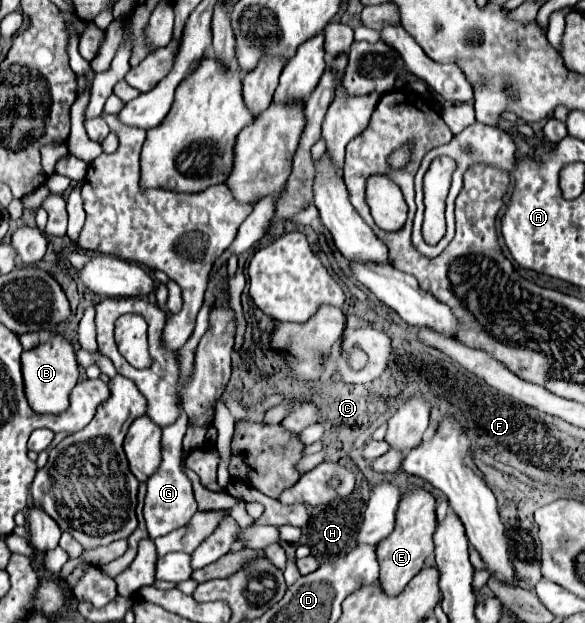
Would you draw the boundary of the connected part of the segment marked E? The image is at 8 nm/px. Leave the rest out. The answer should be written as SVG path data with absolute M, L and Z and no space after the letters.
M414 488L406 490L400 502L400 508L396 512L396 526L390 536L386 536L378 544L378 560L380 560L380 584L388 594L400 594L406 584L422 570L424 560L432 554L432 534L436 528L436 498L424 490Z

